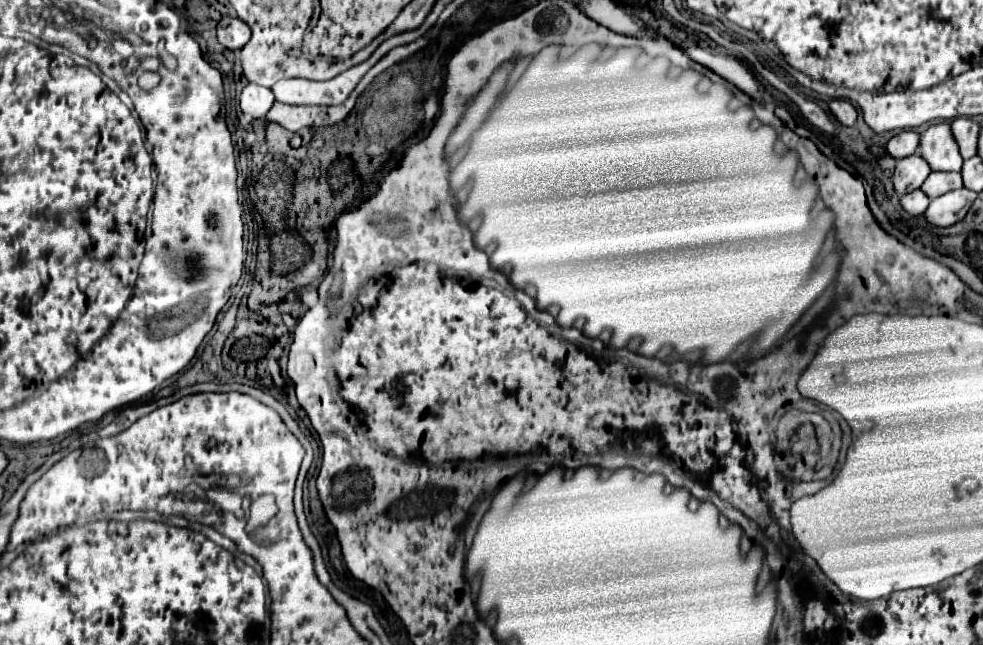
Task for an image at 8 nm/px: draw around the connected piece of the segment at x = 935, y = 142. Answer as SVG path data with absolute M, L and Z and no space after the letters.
M932 124L920 138L920 156L928 160L932 170L956 170L960 172L964 158L960 156L958 144L952 136L950 124Z

